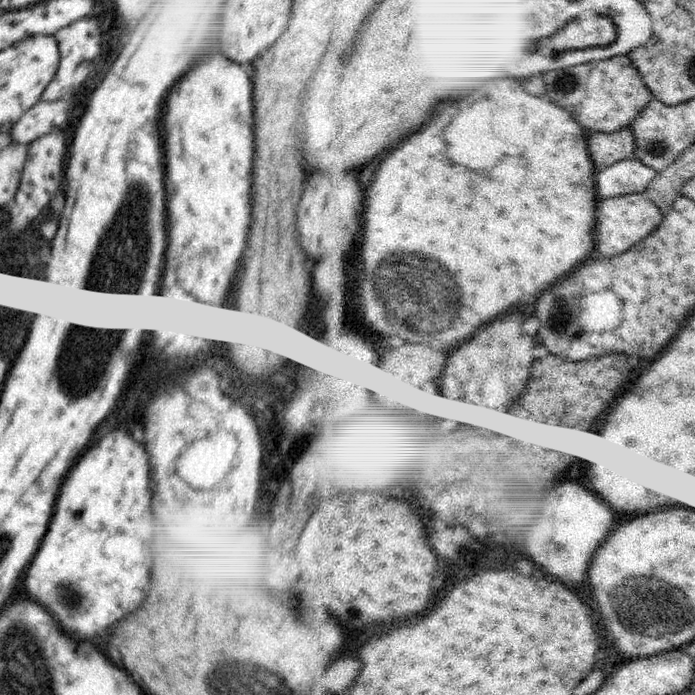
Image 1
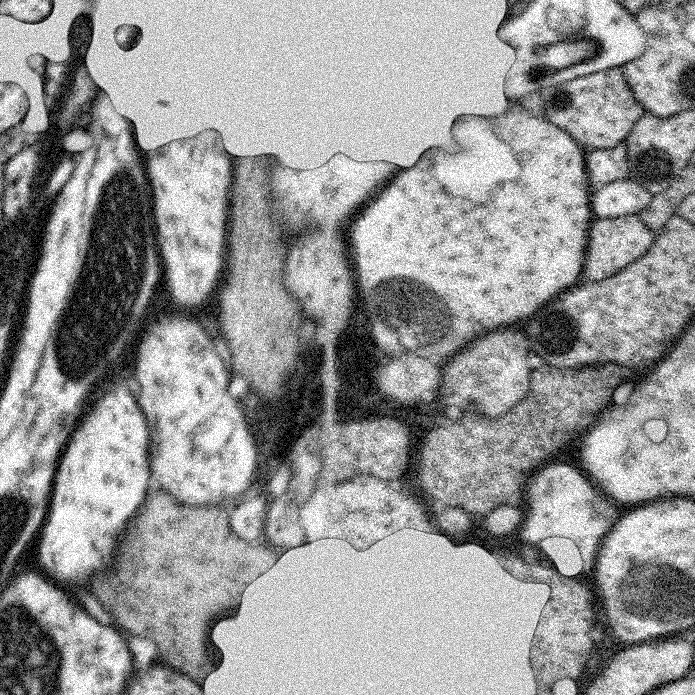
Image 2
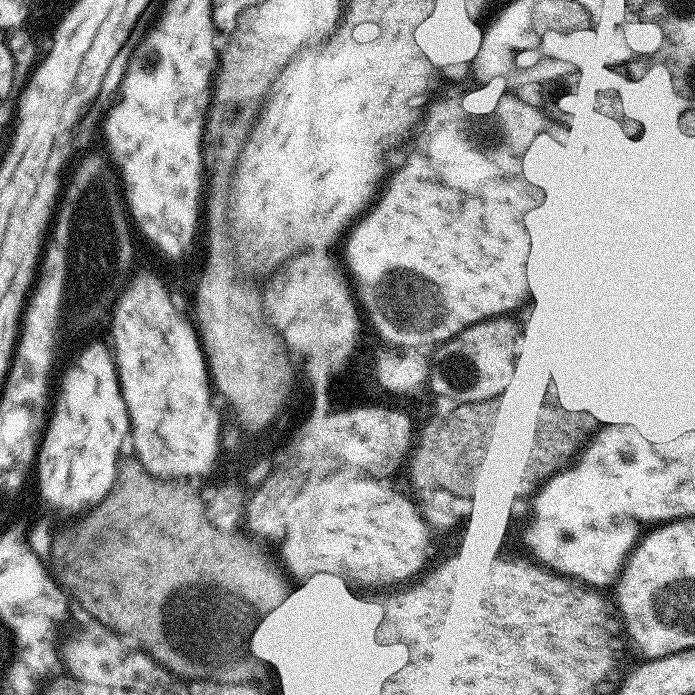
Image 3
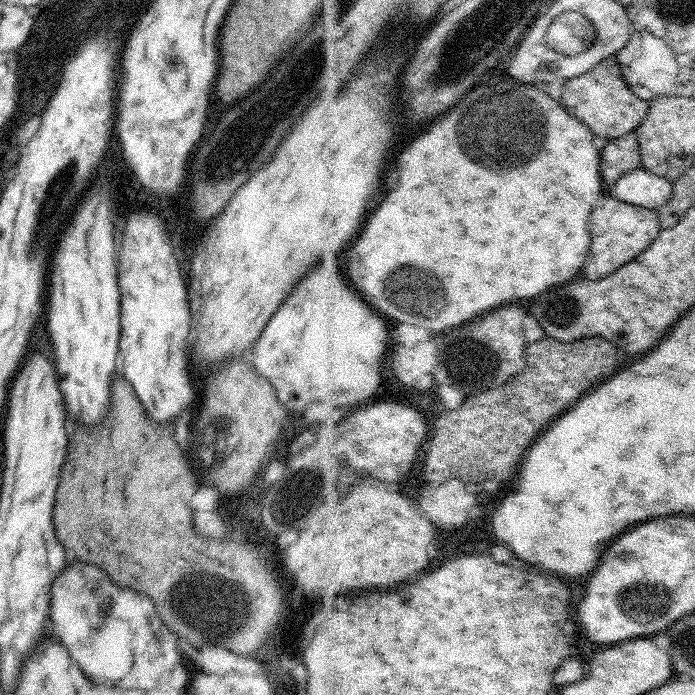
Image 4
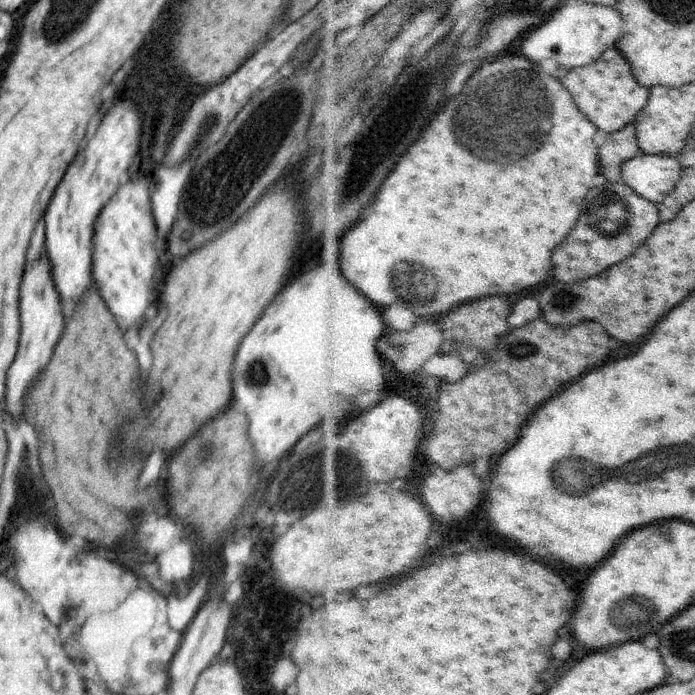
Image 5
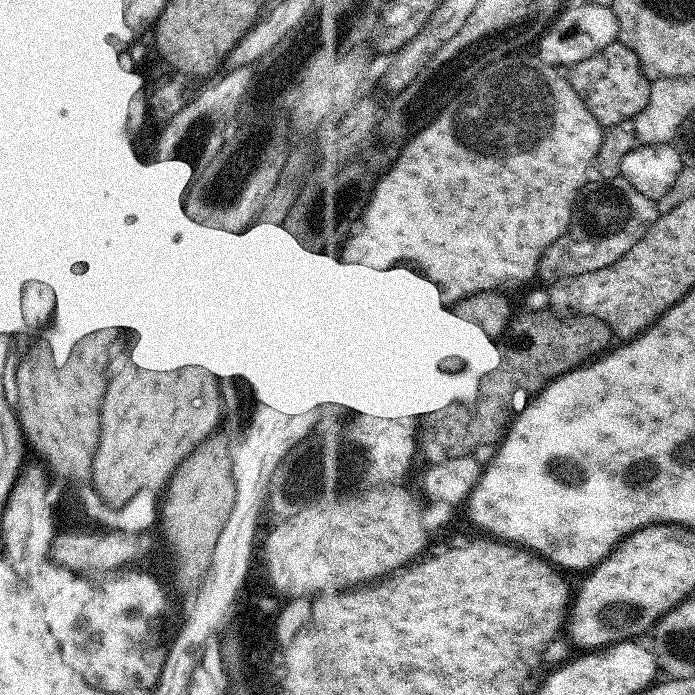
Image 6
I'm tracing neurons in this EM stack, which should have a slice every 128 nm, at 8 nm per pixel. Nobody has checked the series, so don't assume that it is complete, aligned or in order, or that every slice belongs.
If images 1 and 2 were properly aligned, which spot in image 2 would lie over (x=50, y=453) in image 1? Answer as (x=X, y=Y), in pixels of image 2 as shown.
(x=58, y=427)

